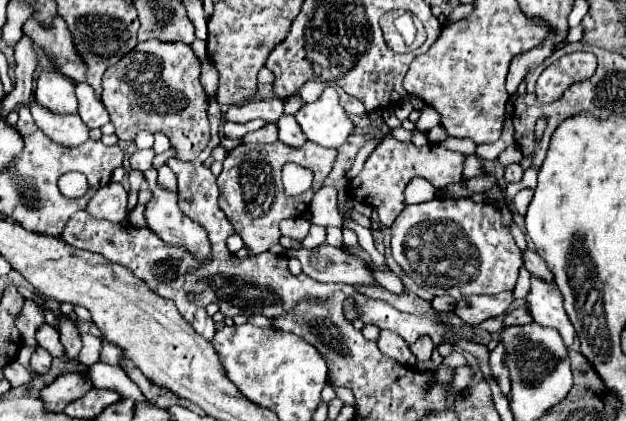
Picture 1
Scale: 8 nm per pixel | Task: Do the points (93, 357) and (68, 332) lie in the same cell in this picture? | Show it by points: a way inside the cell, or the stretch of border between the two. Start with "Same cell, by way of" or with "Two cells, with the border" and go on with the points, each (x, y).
Two cells, with the border (77, 361), (77, 358), (80, 356), (83, 347), (81, 334)

